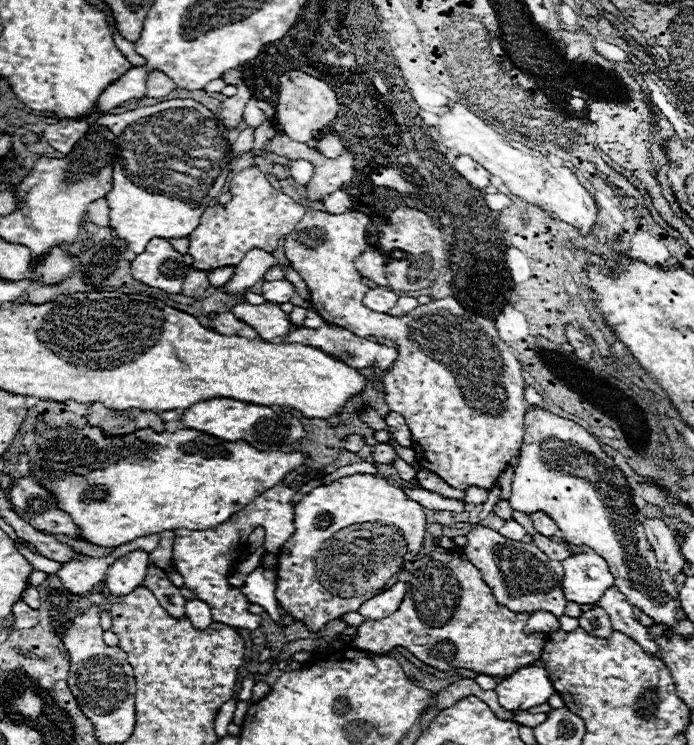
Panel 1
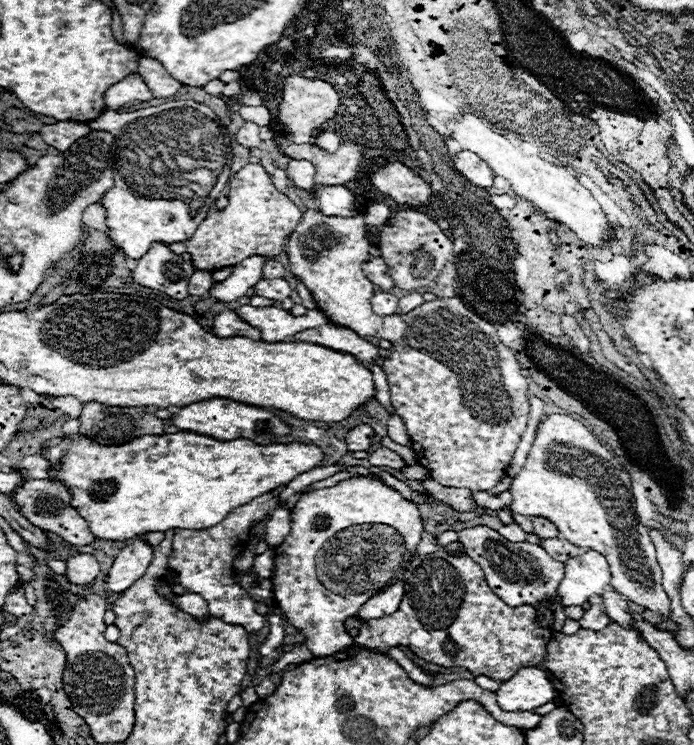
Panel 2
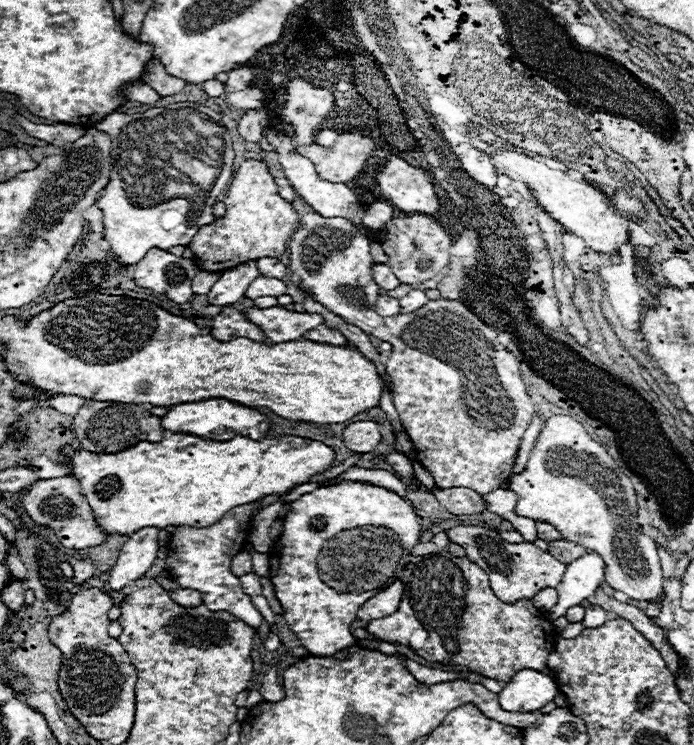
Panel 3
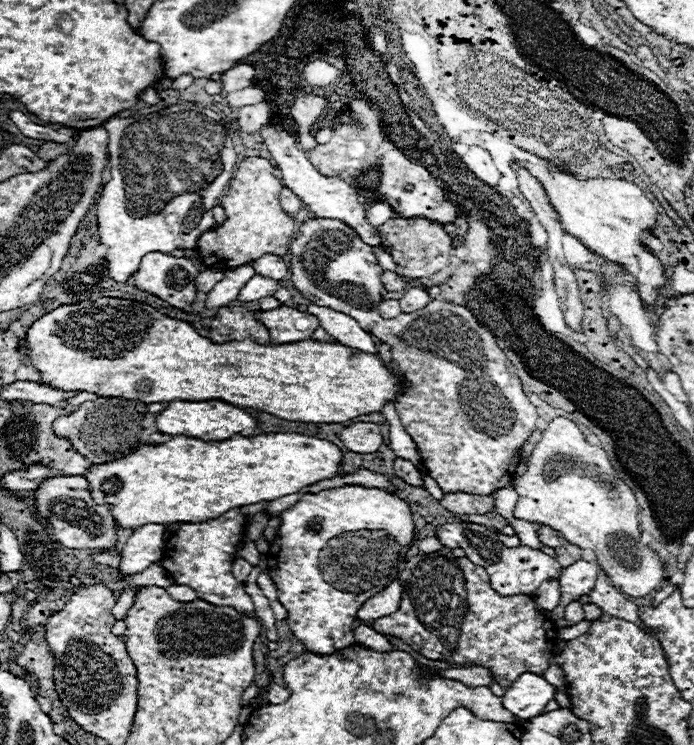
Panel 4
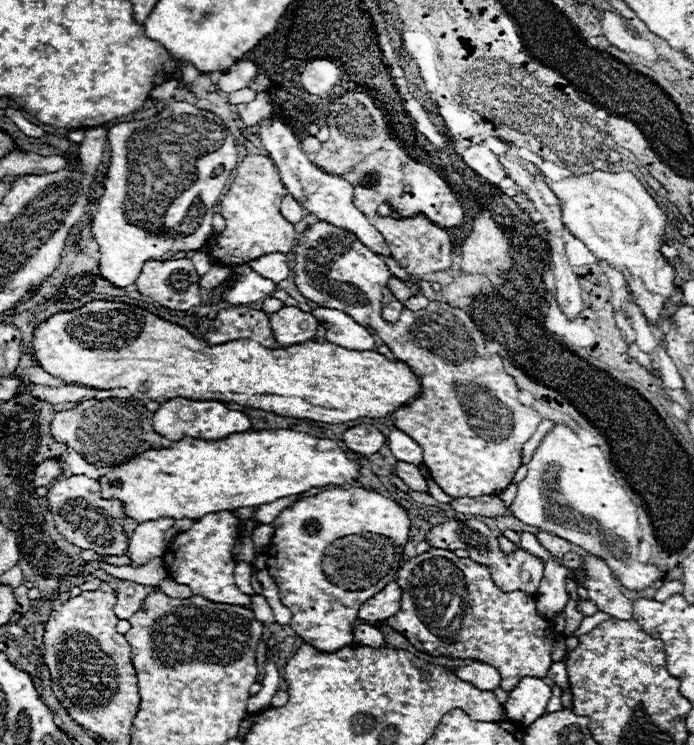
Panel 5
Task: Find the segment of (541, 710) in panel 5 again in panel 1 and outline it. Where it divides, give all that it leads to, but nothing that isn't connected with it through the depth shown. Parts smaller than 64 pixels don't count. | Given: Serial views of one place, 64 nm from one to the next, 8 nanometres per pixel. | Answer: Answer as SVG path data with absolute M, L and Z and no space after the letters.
M524 666L496 686L498 702L506 710L528 710L548 702L556 694L548 672L542 666Z

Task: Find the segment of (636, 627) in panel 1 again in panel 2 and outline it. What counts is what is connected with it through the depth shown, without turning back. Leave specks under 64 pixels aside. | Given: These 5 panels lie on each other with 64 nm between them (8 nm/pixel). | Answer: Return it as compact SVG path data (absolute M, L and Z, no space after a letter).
M606 592L602 596L602 600L604 600L606 614L612 618L612 622L622 624L624 628L634 628L632 626L632 618L628 614L628 602L624 602L616 592Z

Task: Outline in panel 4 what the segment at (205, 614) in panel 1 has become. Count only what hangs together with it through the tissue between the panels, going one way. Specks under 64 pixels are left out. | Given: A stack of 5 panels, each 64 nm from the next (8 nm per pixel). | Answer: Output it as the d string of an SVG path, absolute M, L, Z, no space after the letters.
M172 584L172 586L166 586L168 594L174 598L174 600L180 600L180 602L192 602L196 600L196 592L188 586L178 586L178 584Z

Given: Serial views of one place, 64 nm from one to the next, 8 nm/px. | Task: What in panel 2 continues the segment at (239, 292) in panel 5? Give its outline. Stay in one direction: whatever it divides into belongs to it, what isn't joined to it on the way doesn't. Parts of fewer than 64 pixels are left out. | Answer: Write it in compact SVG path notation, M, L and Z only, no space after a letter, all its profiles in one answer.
M262 278L254 284L254 294L270 298L270 300L284 300L290 296L290 292L292 292L292 288L284 278L280 278L280 280Z

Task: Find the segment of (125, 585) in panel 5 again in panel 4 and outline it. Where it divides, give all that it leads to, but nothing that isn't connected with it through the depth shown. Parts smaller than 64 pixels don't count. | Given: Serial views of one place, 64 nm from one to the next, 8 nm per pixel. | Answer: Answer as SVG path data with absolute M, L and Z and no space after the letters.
M136 588L136 590L122 590L122 594L120 594L116 606L112 608L112 614L114 614L116 620L124 620L124 616L128 614L128 610L134 606L136 592L138 592L138 588Z

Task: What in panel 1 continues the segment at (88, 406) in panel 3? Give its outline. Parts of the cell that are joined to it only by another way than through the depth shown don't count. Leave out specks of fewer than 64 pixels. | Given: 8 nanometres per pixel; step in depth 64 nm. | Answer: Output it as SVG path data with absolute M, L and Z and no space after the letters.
M100 402L90 404L90 408L86 412L86 424L98 426L106 434L114 434L114 436L124 436L124 434L142 430L142 428L152 428L156 432L164 430L164 422L156 412L138 410L138 408L110 410L110 408L102 406Z

